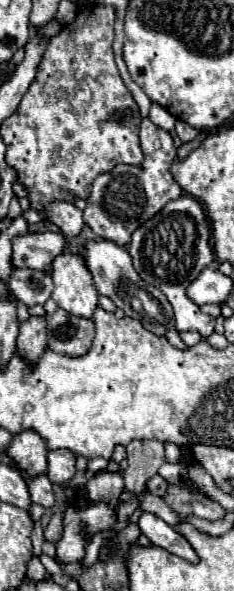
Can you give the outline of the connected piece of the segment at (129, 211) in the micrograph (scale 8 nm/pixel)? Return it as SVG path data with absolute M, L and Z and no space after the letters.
M149 119L141 121L141 149L145 159L141 165L117 165L113 171L99 175L93 181L91 195L87 197L87 207L83 209L85 223L103 239L115 241L117 245L129 245L131 235L141 223L151 219L161 211L171 199L181 197L181 187L175 183L169 165L177 155L169 131L157 127Z

